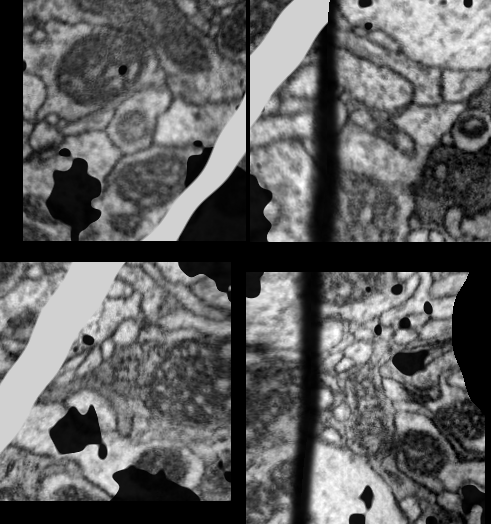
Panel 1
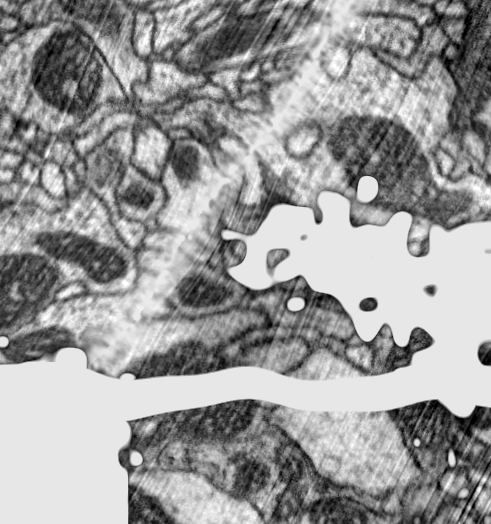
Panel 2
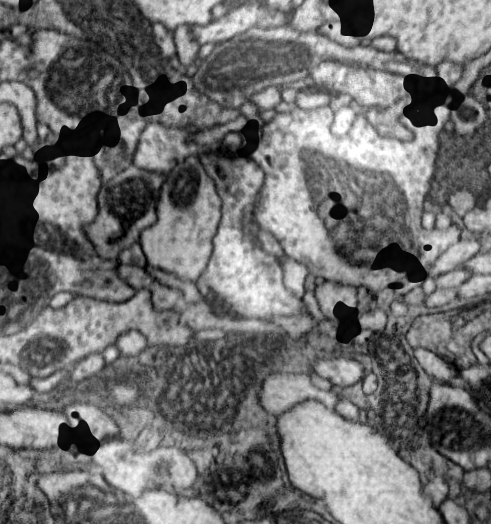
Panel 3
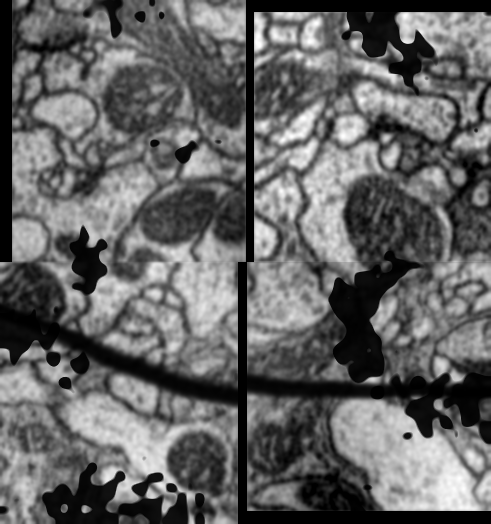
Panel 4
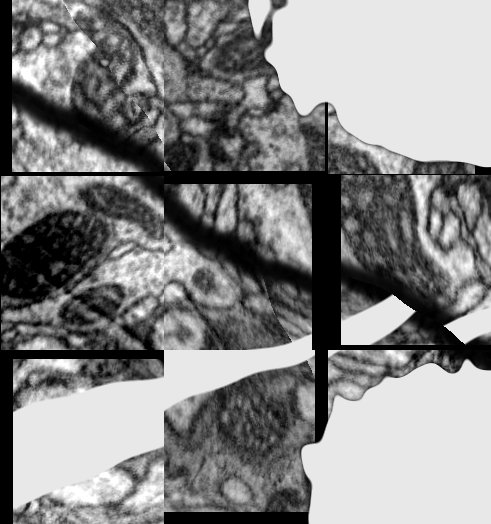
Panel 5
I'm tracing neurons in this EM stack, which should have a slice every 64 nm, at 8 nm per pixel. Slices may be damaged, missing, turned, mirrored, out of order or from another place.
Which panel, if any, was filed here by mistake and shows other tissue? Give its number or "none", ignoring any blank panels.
none

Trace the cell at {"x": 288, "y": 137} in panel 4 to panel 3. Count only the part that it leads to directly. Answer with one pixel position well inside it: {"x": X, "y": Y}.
{"x": 267, "y": 99}

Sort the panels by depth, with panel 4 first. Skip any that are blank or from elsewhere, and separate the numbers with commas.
4, 1, 3, 5, 2

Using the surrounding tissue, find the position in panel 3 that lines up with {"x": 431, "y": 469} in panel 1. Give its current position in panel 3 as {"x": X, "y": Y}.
{"x": 460, "y": 444}

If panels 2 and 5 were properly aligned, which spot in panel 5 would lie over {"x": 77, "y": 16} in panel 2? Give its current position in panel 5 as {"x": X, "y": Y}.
{"x": 107, "y": 0}

